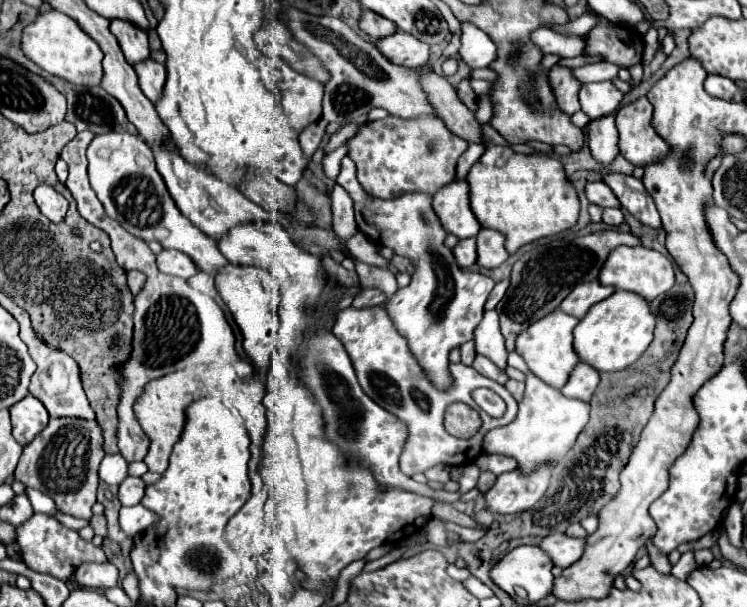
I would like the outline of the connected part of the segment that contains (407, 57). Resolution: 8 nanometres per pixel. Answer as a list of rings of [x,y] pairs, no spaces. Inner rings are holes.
[[[402,30],[378,40],[376,46],[386,58],[390,58],[390,62],[406,68],[424,66],[430,58],[430,46],[418,38],[412,38],[412,34],[404,34]]]

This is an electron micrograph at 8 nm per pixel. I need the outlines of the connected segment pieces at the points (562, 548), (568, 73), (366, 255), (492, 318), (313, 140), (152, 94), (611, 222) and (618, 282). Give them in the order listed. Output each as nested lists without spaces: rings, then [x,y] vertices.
[[[550,534],[542,540],[540,548],[552,558],[554,566],[561,569],[571,566],[582,558],[586,538],[570,538],[566,534]]]
[[[556,64],[550,70],[550,82],[552,82],[552,88],[554,88],[560,110],[566,112],[566,114],[578,112],[580,110],[578,92],[580,92],[582,82],[572,74],[572,68]]]
[[[362,232],[354,234],[348,242],[346,242],[346,248],[352,252],[354,258],[366,262],[366,264],[372,264],[372,266],[380,266],[380,268],[388,268],[388,260],[384,260],[378,252],[376,252],[376,246],[372,244],[372,240],[368,240]]]
[[[490,310],[484,314],[480,326],[476,328],[476,352],[490,358],[500,368],[506,368],[508,350],[504,344],[504,336],[500,334],[500,322],[496,310]]]
[[[320,118],[306,127],[299,135],[299,143],[307,160],[311,160],[325,134],[328,122]]]
[[[146,58],[144,62],[136,62],[134,64],[134,70],[138,74],[142,92],[152,102],[156,102],[160,98],[160,92],[164,88],[164,82],[166,82],[166,68],[164,68],[164,64],[160,64],[160,62],[152,60],[152,58]]]
[[[604,208],[602,222],[606,222],[608,226],[620,226],[624,222],[624,214],[620,208]]]
[[[618,246],[604,262],[600,272],[600,282],[606,286],[616,286],[618,290],[636,292],[650,302],[674,286],[674,264],[668,256],[664,256],[658,250],[650,250],[644,246],[636,246],[636,248]]]

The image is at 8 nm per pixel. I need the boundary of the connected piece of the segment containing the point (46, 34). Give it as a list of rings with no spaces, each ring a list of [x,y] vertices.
[[[40,12],[32,24],[22,28],[20,48],[24,56],[44,72],[64,78],[66,82],[80,86],[98,86],[102,80],[102,54],[98,52],[98,44],[86,32],[82,32],[82,28],[70,16],[62,12]]]

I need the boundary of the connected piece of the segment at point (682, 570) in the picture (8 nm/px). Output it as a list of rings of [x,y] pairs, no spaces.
[[[686,552],[686,554],[682,554],[680,556],[680,560],[676,562],[676,564],[672,564],[672,574],[676,576],[676,578],[686,578],[688,576],[688,572],[692,572],[696,568],[696,564],[694,564],[694,554],[692,552]]]

